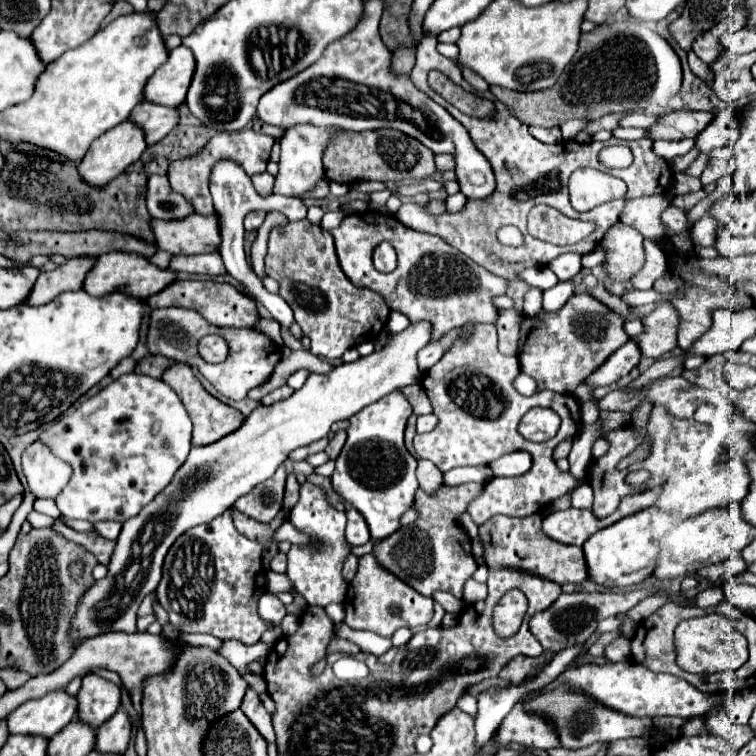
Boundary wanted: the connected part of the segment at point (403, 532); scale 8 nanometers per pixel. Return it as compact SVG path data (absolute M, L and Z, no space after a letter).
M468 482L460 486L442 484L434 494L418 488L414 506L418 510L416 522L410 526L402 526L396 534L384 538L374 546L378 562L396 574L400 580L410 584L422 596L432 596L436 590L444 590L462 598L462 588L468 578L476 572L478 564L472 556L472 540L466 530L458 524L458 516L466 510L468 502L474 500L482 492L482 484Z

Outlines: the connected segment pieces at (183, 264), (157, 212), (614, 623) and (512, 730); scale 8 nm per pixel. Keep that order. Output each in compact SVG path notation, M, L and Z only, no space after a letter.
M218 252L200 254L200 256L174 256L170 262L170 270L186 272L186 274L206 274L206 276L226 274L224 262Z
M152 174L148 178L148 194L146 194L148 210L152 218L158 220L180 220L192 214L192 206L188 206L188 200L182 198L182 194L176 194L166 176Z
M617 616L606 618L598 623L596 632L606 633L618 630L622 624L622 620Z
M518 702L512 708L512 712L504 718L504 722L500 724L498 738L494 742L496 748L504 748L510 742L532 746L532 748L542 748L542 750L560 746L558 736L554 728L546 722L546 718L524 712L524 704L526 702Z

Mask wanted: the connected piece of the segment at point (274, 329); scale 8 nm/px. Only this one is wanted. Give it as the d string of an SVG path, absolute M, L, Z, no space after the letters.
M260 318L260 322L256 324L256 330L260 330L260 332L269 336L269 338L272 339L273 342L276 341L279 346L283 346L284 342L281 336L281 326L274 319Z

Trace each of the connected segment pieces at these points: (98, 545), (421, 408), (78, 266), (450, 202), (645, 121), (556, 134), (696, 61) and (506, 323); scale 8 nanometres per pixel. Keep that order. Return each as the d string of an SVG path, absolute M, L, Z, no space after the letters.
M56 518L50 528L52 528L52 530L58 530L60 536L64 536L64 538L68 538L70 542L76 542L78 546L82 546L82 548L86 548L88 552L92 552L100 564L106 564L106 562L110 560L110 554L112 554L112 550L114 550L114 546L116 546L114 540L106 540L104 536L96 534L94 530L92 530L92 532L76 532L76 530L68 528L60 518Z
M420 384L404 386L402 392L404 392L404 396L408 398L408 402L410 402L410 406L412 406L412 410L414 410L416 416L422 416L422 414L430 414L430 412L432 412L432 406L430 406L430 402L428 402L428 396L426 396L426 392L422 390Z
M76 256L76 258L68 258L62 266L58 266L52 272L42 272L26 304L32 304L32 306L48 304L64 290L80 290L94 262L96 262L94 256Z
M462 192L448 196L445 201L446 210L450 213L460 212L466 206L466 196L462 196Z
M628 114L624 116L624 120L620 122L622 126L636 126L636 128L650 128L652 124L656 124L658 116L646 116L646 114Z
M530 126L530 134L532 134L536 140L544 142L544 144L556 144L556 142L562 140L560 128L536 128L536 126Z
M688 52L688 64L690 64L690 70L706 84L712 82L712 70L708 64L704 64L700 58L696 58L694 52Z
M498 310L498 320L496 320L498 342L500 342L500 352L506 356L518 354L520 318L522 318L522 312L518 310Z

